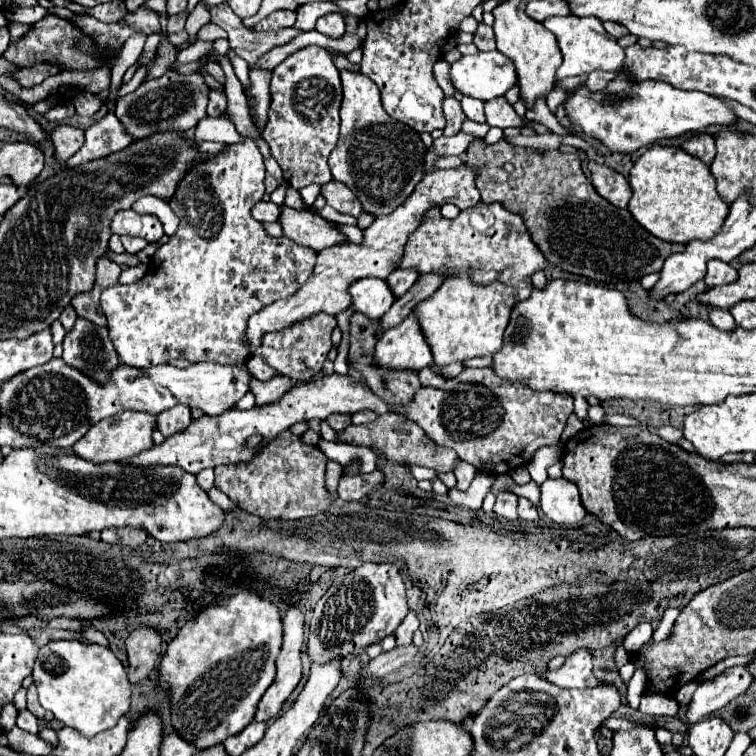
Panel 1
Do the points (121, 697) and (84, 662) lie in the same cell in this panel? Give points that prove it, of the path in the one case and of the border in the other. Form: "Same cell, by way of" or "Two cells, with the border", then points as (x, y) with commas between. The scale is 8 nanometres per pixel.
Same cell, by way of (98, 678)

